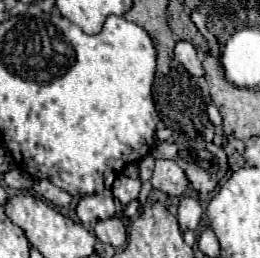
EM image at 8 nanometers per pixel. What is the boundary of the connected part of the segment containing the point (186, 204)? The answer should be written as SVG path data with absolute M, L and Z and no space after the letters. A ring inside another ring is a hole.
M184 196L184 198L180 200L180 206L178 206L178 224L180 224L180 230L182 230L182 232L186 232L186 230L196 230L200 218L202 218L200 202L198 202L196 198Z

